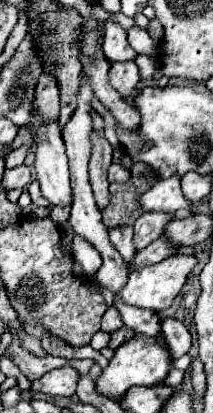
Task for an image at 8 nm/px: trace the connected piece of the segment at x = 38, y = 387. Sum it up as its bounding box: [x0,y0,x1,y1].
[32,366,78,396]

